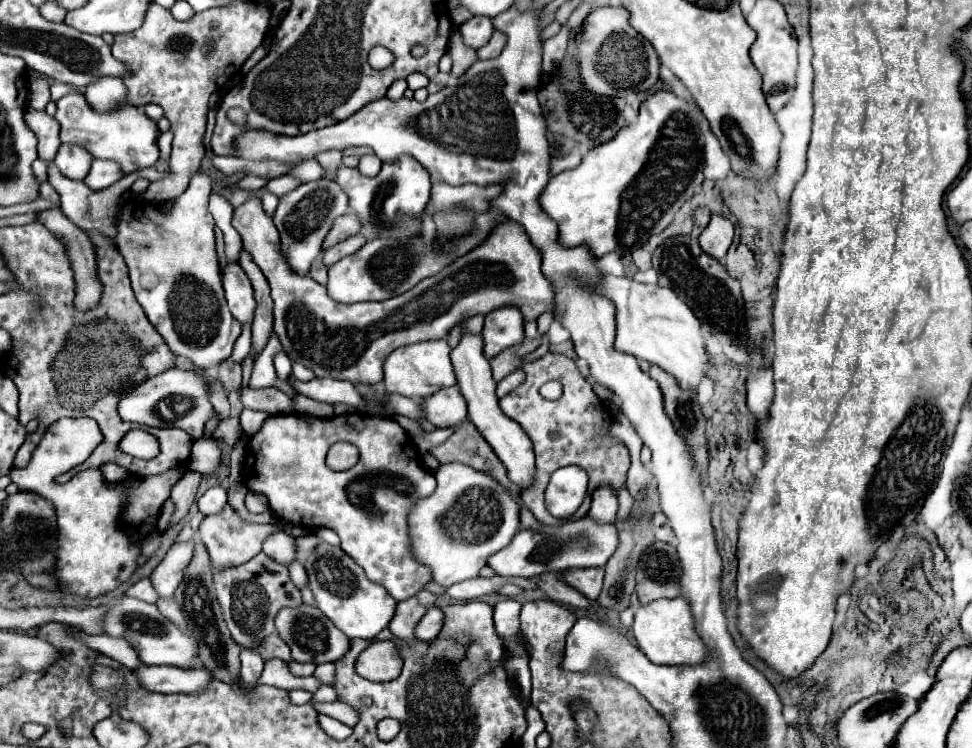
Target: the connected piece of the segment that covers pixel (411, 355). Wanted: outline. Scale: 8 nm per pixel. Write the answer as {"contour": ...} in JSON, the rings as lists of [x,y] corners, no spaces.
{"contour":[[[446,340],[418,342],[410,346],[396,348],[384,364],[384,386],[388,392],[402,394],[408,398],[426,398],[440,388],[454,386],[456,374],[450,362],[450,346]]]}

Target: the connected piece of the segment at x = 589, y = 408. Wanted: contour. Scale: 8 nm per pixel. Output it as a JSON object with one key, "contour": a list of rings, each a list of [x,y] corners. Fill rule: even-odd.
{"contour":[[[546,354],[544,358],[530,362],[522,368],[526,372],[526,382],[500,400],[500,410],[522,426],[522,430],[532,440],[536,454],[534,480],[526,490],[520,490],[520,496],[540,524],[560,526],[562,520],[556,520],[552,514],[548,514],[544,506],[544,490],[552,472],[562,466],[576,464],[588,472],[590,490],[608,486],[614,492],[618,492],[626,484],[630,454],[622,442],[616,442],[606,434],[606,426],[612,422],[612,416],[606,410],[606,406],[598,400],[598,396],[592,392],[592,384],[588,384],[584,376],[578,372],[574,360],[560,354]],[[550,380],[558,380],[564,386],[564,392],[556,402],[542,398],[538,392],[540,386]]]}

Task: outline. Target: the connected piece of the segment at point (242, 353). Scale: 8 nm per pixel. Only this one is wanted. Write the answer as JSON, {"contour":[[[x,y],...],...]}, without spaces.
{"contour":[[[244,326],[240,338],[238,338],[236,344],[234,344],[234,352],[232,352],[232,360],[234,360],[236,364],[242,364],[244,358],[250,354],[250,342],[252,342],[252,340],[250,340],[250,326]]]}

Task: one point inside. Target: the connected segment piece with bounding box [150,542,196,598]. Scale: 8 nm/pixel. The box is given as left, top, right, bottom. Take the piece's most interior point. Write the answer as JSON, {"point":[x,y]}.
{"point":[166,578]}

